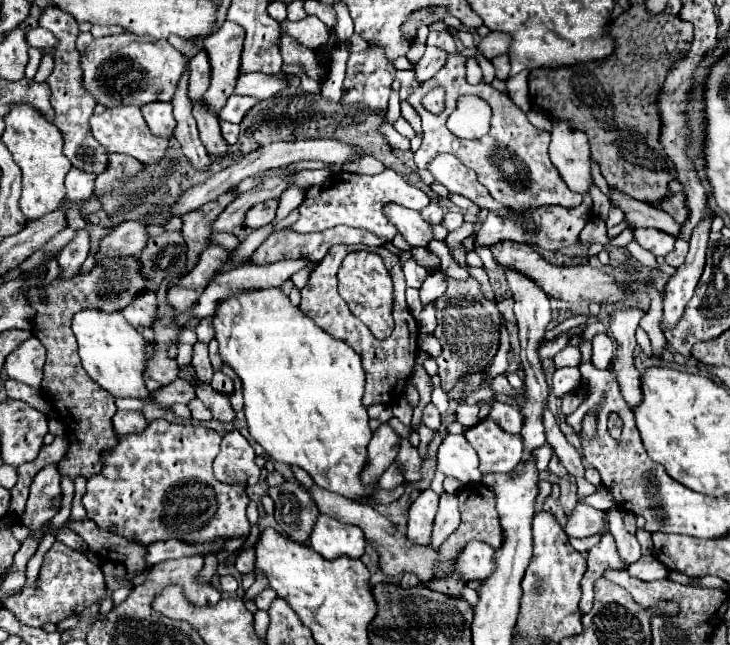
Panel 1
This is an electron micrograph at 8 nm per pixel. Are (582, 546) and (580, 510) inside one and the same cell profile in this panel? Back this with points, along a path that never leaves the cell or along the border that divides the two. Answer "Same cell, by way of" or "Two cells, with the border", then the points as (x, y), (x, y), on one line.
Two cells, with the border (569, 537), (582, 539), (603, 532)

